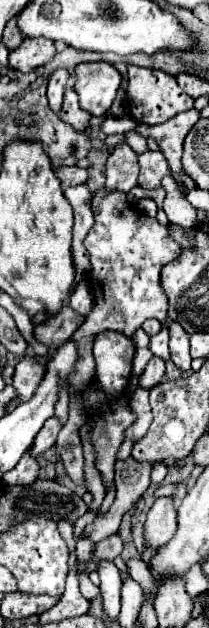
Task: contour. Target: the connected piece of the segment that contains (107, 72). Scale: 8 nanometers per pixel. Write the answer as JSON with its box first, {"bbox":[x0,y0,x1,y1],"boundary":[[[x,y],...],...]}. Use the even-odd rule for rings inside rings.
{"bbox":[74,62,122,116],"boundary":[[[82,62],[74,68],[74,90],[80,100],[80,108],[92,116],[102,116],[112,106],[122,76],[108,62]]]}

